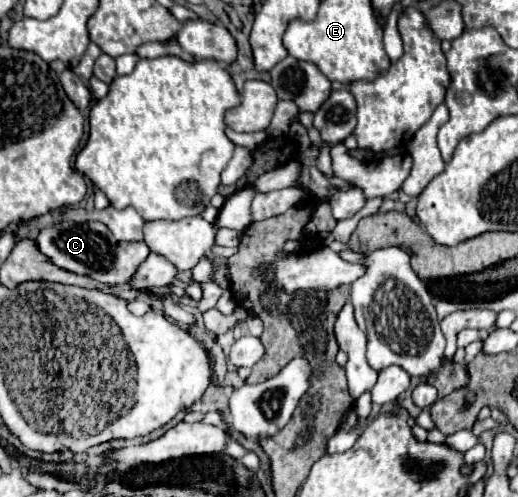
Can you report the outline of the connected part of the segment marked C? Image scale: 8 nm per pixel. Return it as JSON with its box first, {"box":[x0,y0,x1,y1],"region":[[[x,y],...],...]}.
{"box":[37,222,151,286],"region":[[[63,222],[53,228],[45,228],[37,236],[37,248],[57,268],[81,276],[89,276],[107,286],[129,286],[139,266],[145,262],[145,258],[151,252],[145,242],[125,244],[113,240],[113,234],[101,222],[85,222],[85,224]]]}

